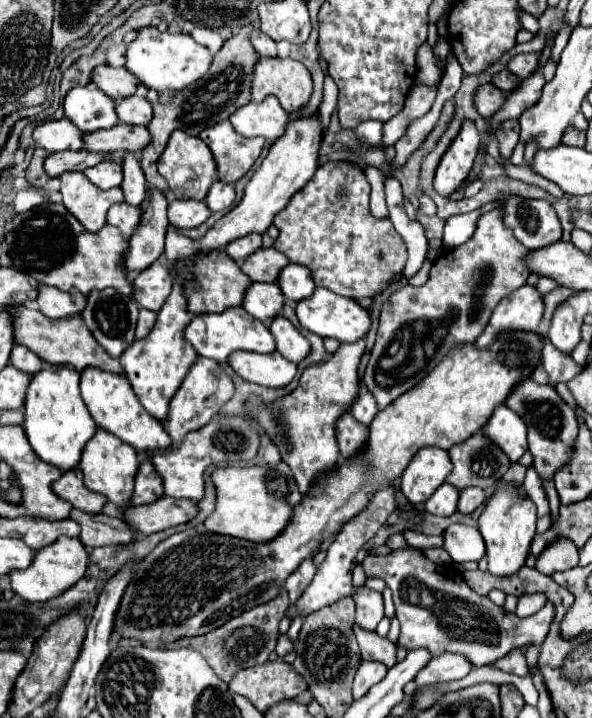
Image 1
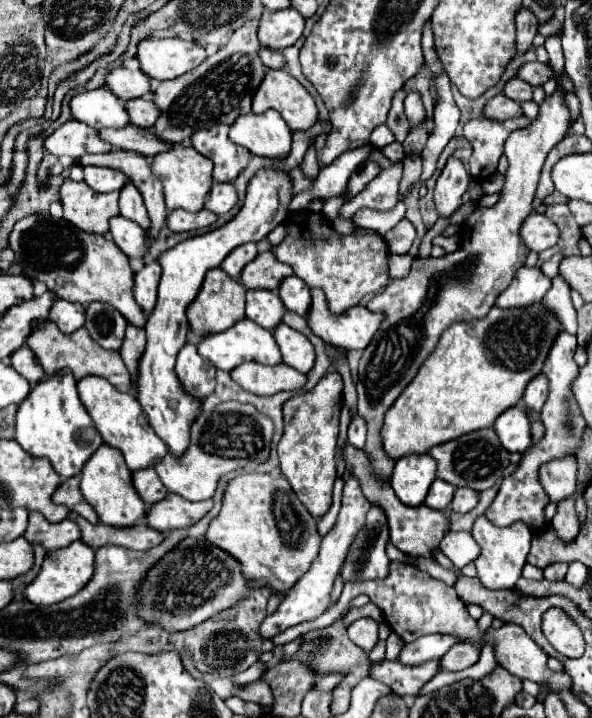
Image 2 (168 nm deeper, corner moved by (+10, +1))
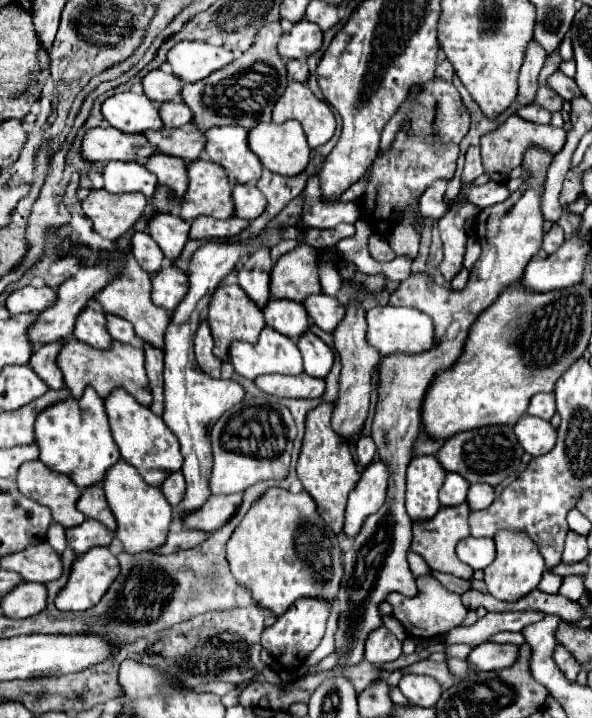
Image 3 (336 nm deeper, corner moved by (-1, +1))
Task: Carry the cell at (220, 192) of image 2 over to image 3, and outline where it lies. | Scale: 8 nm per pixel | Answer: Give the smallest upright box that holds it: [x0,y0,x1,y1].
[232,185,266,221]

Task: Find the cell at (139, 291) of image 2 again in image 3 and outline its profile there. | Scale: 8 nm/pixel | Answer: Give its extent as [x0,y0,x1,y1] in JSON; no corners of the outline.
[152,265,188,313]

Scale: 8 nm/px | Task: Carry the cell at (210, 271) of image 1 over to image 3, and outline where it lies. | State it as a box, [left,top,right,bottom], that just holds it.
[208,285,266,361]

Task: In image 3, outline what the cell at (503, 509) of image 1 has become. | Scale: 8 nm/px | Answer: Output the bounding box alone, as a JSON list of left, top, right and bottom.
[484,531,544,603]

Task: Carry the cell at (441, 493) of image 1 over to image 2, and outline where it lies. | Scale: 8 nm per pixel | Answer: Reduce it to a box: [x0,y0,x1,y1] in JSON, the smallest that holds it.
[425,479,453,511]

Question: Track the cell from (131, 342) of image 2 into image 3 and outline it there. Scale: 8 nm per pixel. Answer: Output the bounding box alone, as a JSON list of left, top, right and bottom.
[144,345,164,417]

